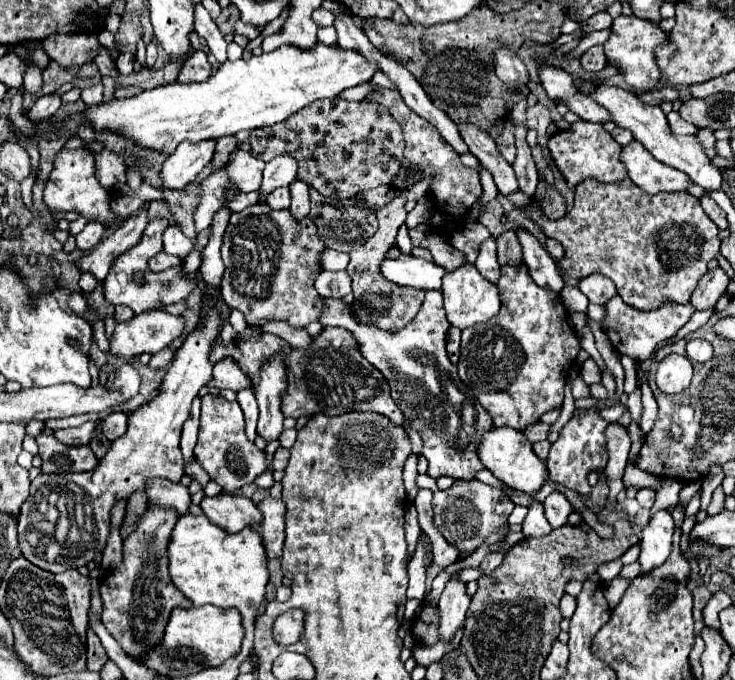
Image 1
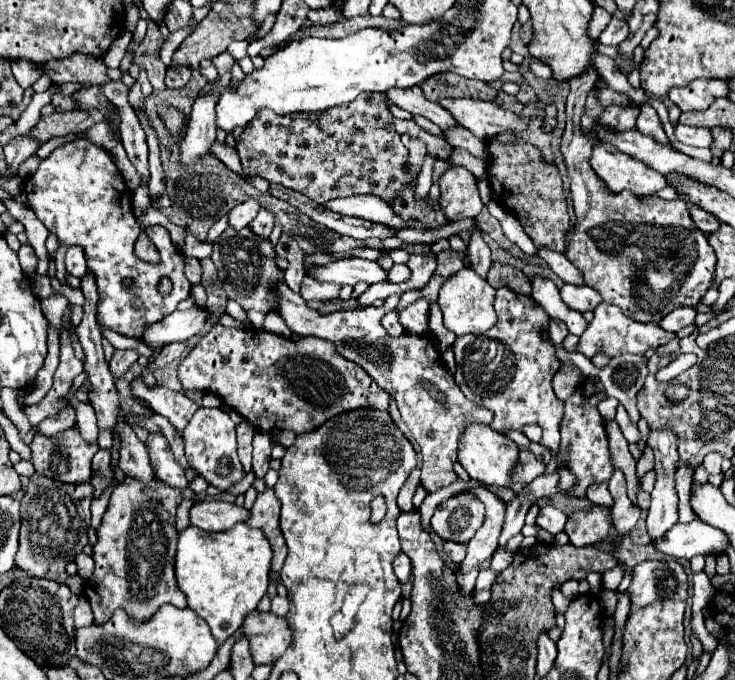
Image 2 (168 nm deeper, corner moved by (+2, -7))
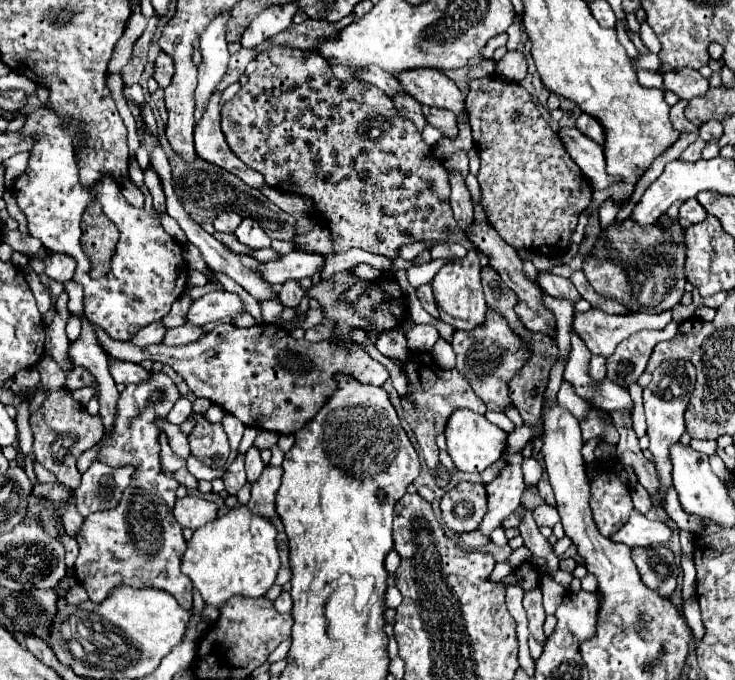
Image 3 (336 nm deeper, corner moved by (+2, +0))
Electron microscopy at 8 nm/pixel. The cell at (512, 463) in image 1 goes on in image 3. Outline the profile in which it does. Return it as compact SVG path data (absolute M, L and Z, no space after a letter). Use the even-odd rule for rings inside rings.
M456 410L450 416L450 422L446 424L444 436L448 444L448 454L458 466L458 470L462 472L484 472L502 456L502 452L506 450L506 438L508 438L504 430L490 424L484 416L474 414L472 410Z

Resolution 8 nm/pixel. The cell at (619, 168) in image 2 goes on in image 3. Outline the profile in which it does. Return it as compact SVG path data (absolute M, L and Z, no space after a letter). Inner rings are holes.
M566 128L560 132L560 138L570 154L570 158L580 166L582 174L588 178L594 190L606 190L612 184L620 182L620 176L610 176L606 172L606 158L600 144L592 138L586 138L576 128Z

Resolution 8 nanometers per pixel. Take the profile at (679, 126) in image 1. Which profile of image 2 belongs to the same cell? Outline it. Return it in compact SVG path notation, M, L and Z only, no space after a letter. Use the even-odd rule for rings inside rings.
M676 125L676 137L694 147L710 147L712 145L712 133L710 129L704 127L686 127L686 125Z

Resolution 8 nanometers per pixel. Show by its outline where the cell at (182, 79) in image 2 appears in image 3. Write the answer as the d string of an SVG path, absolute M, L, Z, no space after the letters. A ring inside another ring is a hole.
M160 52L160 56L156 58L156 72L154 72L154 80L158 82L158 86L166 88L172 82L174 76L174 62L170 58L170 54Z

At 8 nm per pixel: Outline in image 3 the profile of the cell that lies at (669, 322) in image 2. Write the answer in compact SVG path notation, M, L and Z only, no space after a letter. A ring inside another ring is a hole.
M590 308L588 312L584 314L574 314L574 330L580 334L580 338L586 342L588 350L592 354L598 354L598 356L604 356L608 358L610 354L614 354L614 348L624 340L628 338L630 334L634 332L640 332L644 328L650 328L650 330L664 330L668 324L672 322L672 310L666 310L666 312L660 312L660 314L646 314L646 312L630 312L630 314L606 314L602 310L596 310L596 308Z

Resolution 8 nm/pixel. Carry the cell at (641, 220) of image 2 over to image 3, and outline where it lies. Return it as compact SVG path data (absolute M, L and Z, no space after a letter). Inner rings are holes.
M632 216L600 230L592 254L584 256L582 266L590 286L604 298L610 298L628 310L658 314L670 310L684 296L686 286L686 244L684 226L680 220L670 220L666 226L658 220L650 226L640 226Z

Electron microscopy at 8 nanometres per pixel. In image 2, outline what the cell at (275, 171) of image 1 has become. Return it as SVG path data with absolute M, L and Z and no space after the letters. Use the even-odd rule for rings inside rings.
M248 199L248 201L236 205L236 207L230 211L230 215L228 215L228 225L230 225L232 229L242 229L242 227L246 227L246 225L258 215L258 211L260 211L258 201L256 201L256 199Z

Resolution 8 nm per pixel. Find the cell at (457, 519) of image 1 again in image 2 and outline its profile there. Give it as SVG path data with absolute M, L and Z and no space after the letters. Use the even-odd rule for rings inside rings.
M460 493L440 503L432 515L432 529L444 541L466 543L484 521L484 505L472 493Z

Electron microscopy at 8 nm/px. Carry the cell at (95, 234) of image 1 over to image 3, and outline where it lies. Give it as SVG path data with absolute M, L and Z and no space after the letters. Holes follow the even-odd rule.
M48 254L44 264L46 264L46 274L58 282L70 280L76 270L76 262L68 254Z

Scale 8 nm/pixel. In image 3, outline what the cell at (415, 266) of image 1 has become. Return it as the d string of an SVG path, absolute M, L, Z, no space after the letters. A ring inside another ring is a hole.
M290 252L290 254L284 254L276 262L262 264L260 270L268 282L282 284L288 278L294 278L294 280L312 278L316 272L322 272L324 264L326 264L326 258L322 254Z

